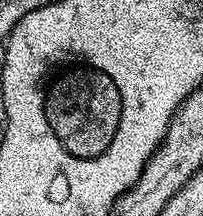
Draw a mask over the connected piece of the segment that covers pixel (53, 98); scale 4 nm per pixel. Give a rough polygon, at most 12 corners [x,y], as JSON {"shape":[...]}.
{"shape":[[80,67],[48,88],[45,114],[73,157],[105,153],[122,96]]}

